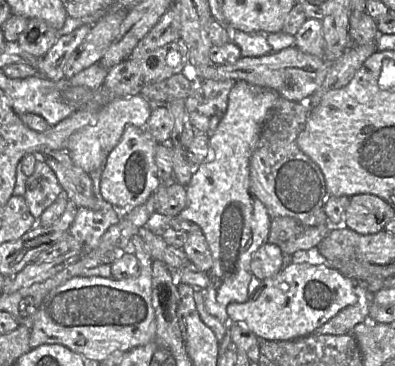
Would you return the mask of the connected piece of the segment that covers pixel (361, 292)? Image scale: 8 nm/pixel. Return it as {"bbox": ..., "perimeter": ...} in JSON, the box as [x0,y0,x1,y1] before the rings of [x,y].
{"bbox":[312,285,369,334],"perimeter":[[[359,285],[355,286],[354,291],[357,296],[356,303],[339,311],[333,318],[315,329],[312,334],[352,334],[352,330],[357,324],[365,322],[369,313],[368,291]]]}

